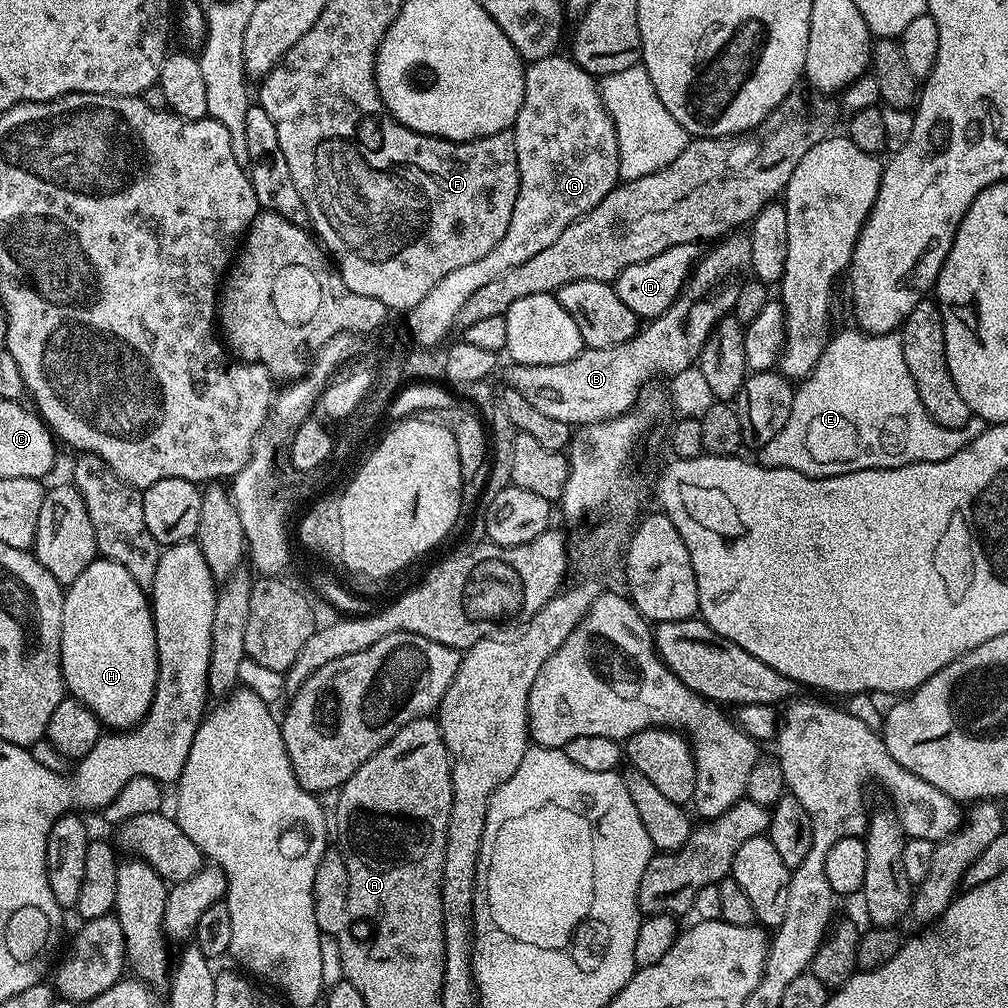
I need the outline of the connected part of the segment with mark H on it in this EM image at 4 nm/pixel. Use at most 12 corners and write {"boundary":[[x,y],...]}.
{"boundary":[[97,558],[62,606],[67,695],[131,730],[158,682],[152,605]]}

